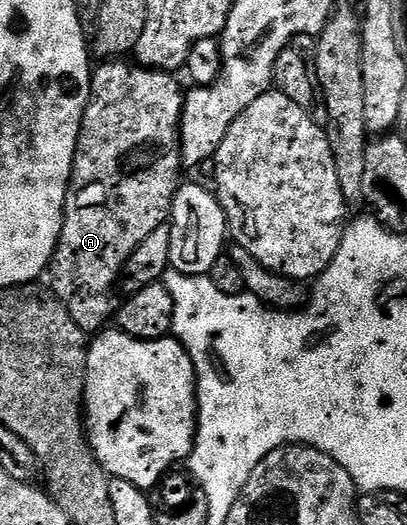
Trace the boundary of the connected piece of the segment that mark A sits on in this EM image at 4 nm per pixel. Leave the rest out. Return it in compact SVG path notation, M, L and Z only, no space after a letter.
M104 60L92 71L92 91L82 116L72 179L64 205L64 227L50 267L50 289L62 304L66 304L66 312L74 316L74 324L89 336L113 321L118 309L115 290L118 290L124 265L130 260L134 248L138 248L154 228L169 221L172 201L182 182L180 121L185 87L180 87L175 73L150 70L147 66L129 62Z

